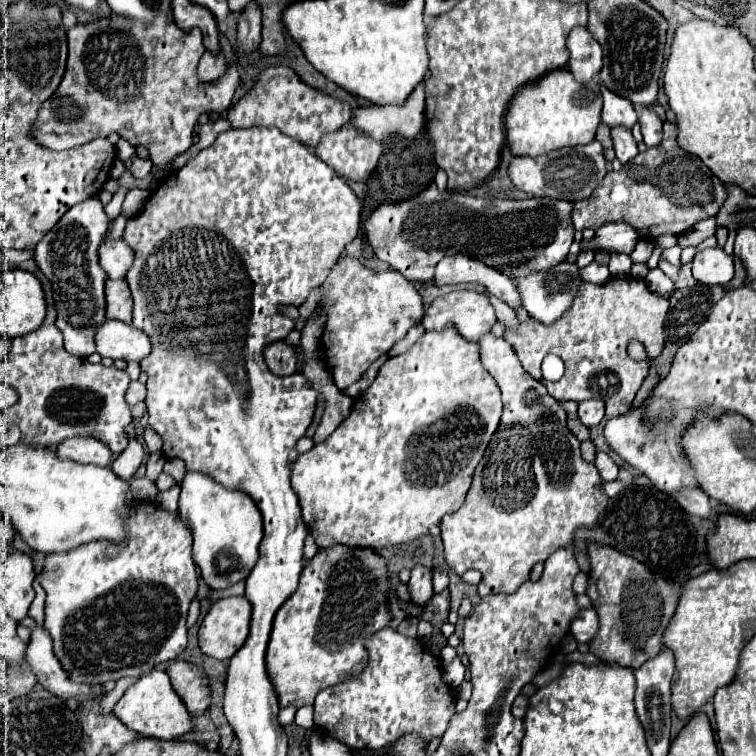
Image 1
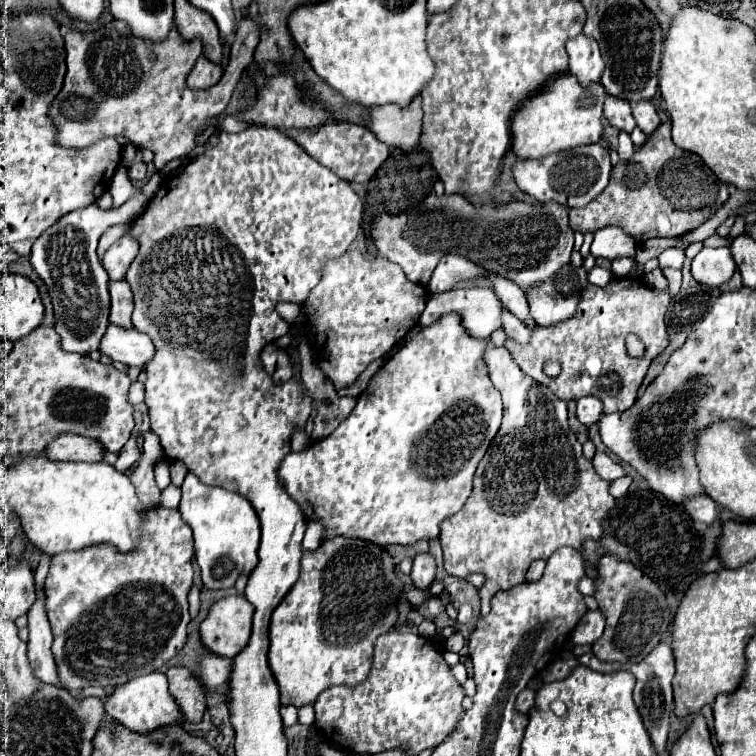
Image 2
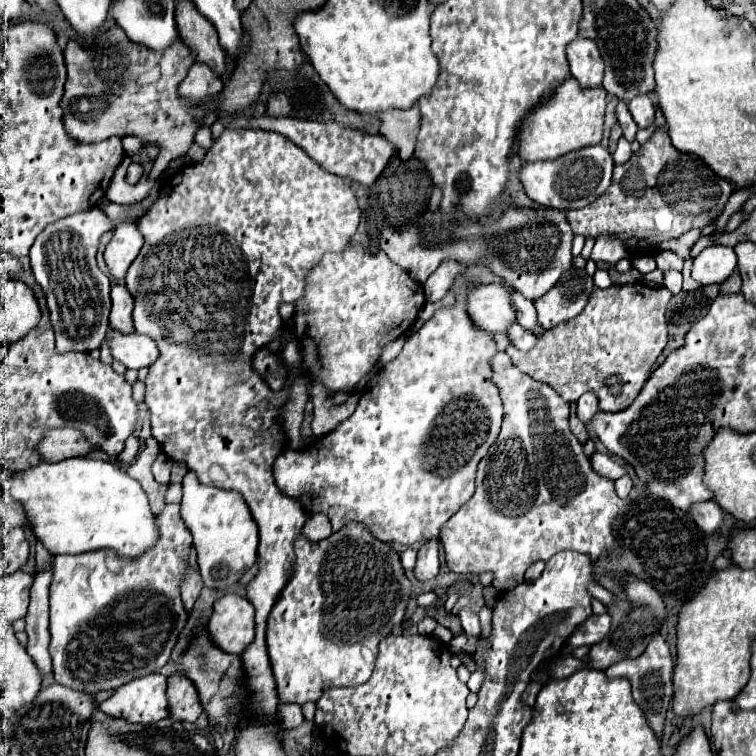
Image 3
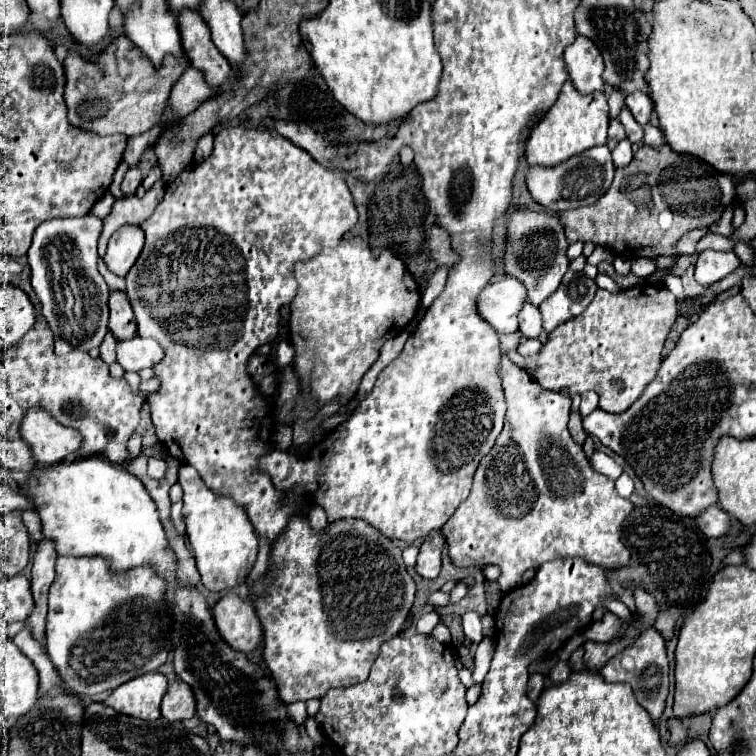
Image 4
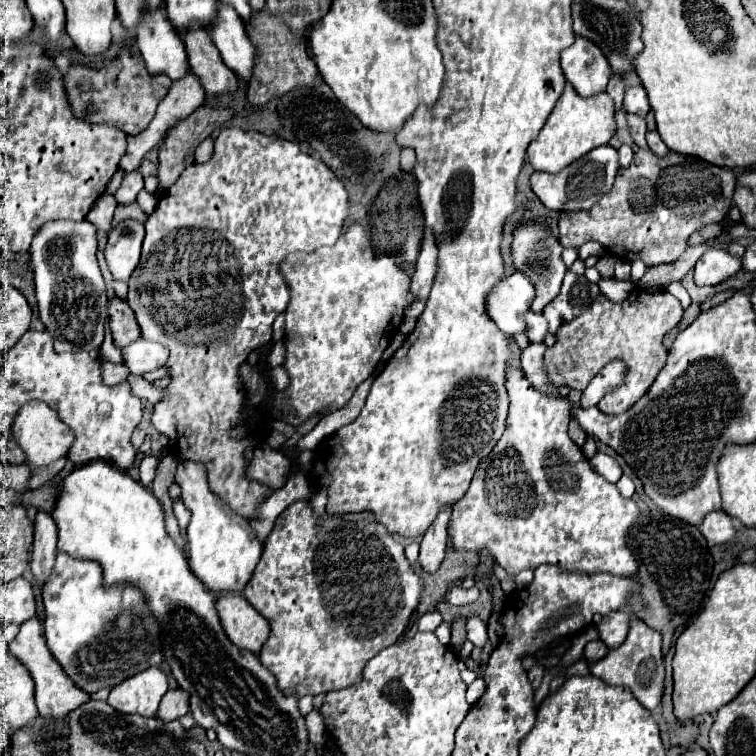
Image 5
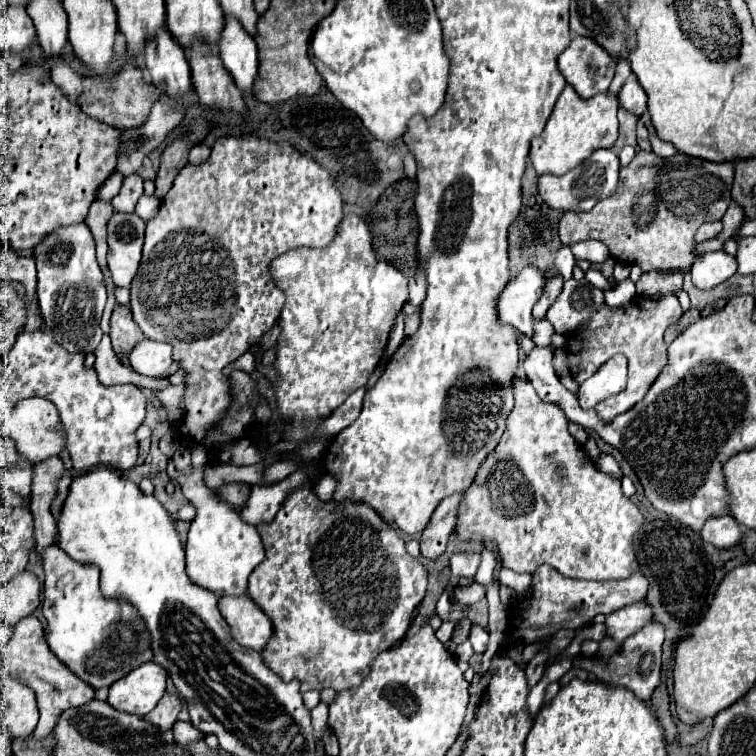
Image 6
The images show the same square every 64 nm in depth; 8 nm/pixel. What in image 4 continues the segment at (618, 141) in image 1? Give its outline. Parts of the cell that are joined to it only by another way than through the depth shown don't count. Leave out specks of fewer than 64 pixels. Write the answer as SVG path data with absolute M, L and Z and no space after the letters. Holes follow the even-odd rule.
M622 140L614 150L612 150L612 158L616 166L628 166L632 160L632 144L628 140Z

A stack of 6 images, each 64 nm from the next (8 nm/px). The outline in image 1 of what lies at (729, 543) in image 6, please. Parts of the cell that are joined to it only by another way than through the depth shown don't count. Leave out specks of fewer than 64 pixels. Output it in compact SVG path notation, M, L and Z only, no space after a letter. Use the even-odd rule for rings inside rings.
M686 488L682 490L680 494L676 494L676 500L678 504L692 516L698 516L698 518L708 518L712 514L712 504L710 504L710 498L700 490L700 488Z

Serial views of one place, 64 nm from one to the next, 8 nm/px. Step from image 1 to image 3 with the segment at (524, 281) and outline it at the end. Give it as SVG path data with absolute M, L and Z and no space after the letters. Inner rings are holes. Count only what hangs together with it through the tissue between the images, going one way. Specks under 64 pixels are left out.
M572 266L562 274L560 282L548 294L534 300L540 326L544 330L550 330L560 322L568 322L570 318L578 316L588 304L592 290L592 276L588 276L586 270L578 270Z

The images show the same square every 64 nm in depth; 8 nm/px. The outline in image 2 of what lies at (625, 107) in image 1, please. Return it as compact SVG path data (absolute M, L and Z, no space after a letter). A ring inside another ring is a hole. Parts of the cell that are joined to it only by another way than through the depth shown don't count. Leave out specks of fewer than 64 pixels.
M606 96L606 102L604 102L604 116L608 118L608 122L618 128L618 130L624 130L626 134L630 134L636 126L634 118L632 118L632 110L630 110L630 104L620 100L620 98L614 98L614 96Z

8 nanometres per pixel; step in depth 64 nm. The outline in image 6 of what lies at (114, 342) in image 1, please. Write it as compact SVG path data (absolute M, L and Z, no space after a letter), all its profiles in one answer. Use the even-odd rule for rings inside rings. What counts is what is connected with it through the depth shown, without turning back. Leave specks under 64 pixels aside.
M150 338L138 342L130 354L130 366L134 368L134 372L144 376L166 378L172 362L172 346L154 342Z

